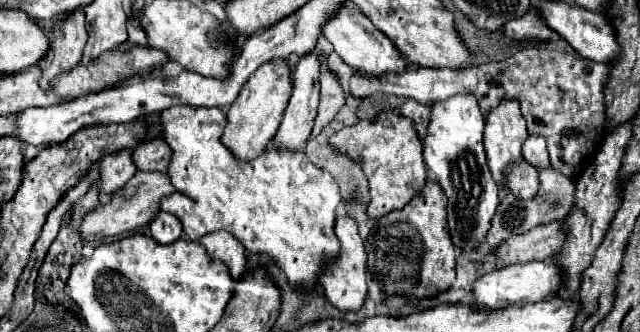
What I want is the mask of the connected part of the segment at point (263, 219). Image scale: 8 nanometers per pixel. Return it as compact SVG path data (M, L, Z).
M172 106L172 108L164 110L164 112L160 112L160 132L162 132L162 140L164 140L164 142L170 146L170 150L172 150L172 158L170 158L170 164L168 164L168 176L170 176L170 182L174 184L174 188L176 188L174 194L164 196L164 198L160 200L160 210L162 210L162 212L168 212L168 214L174 214L176 218L180 218L186 238L192 240L192 242L198 242L204 234L208 234L208 232L212 232L212 230L226 230L226 232L230 232L234 238L238 238L249 253L266 254L275 258L277 265L282 268L282 272L288 276L290 282L316 282L316 278L318 278L318 274L324 270L326 262L338 256L338 242L336 242L336 236L334 236L334 222L336 222L336 206L342 202L342 198L340 198L336 180L334 180L328 172L316 168L316 166L304 156L304 152L290 152L290 150L286 150L286 148L282 148L282 150L280 150L280 148L266 148L256 160L250 160L250 162L238 160L238 158L220 142L220 136L222 136L222 132L224 132L224 128L226 128L226 114L224 114L220 108Z

